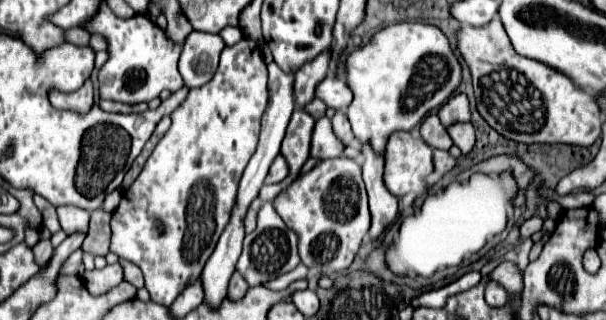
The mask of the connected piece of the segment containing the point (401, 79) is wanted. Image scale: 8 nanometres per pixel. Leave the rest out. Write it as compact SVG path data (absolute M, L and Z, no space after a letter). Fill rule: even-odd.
M417 21L389 25L347 57L347 85L353 91L347 119L353 135L383 157L391 133L417 127L425 115L439 109L455 93L459 83L459 57L439 27Z

